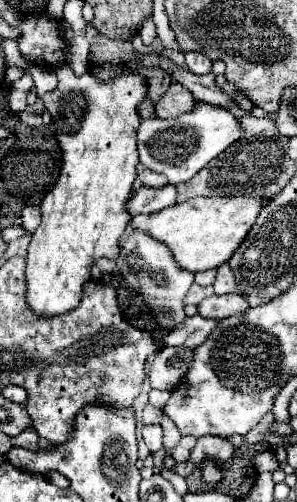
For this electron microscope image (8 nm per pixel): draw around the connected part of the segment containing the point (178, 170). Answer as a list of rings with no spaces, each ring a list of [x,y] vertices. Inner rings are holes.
[[[198,103],[192,113],[176,119],[144,119],[138,127],[138,153],[140,163],[148,169],[162,173],[170,183],[190,181],[202,167],[220,155],[230,143],[242,137],[238,119],[224,107]]]

